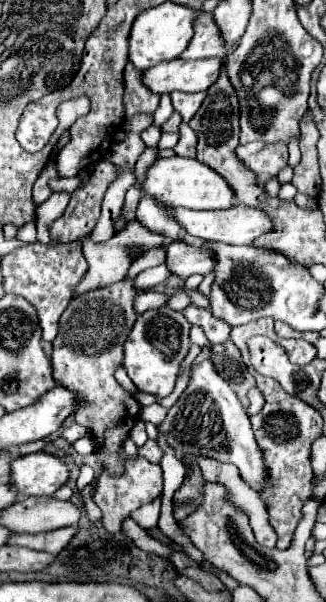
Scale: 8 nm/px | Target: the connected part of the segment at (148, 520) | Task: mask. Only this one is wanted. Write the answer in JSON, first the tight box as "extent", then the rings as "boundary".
{"extent":[131,495,161,529],"boundary":[[[161,495],[155,499],[155,503],[151,505],[143,505],[139,509],[135,509],[135,513],[131,513],[131,517],[143,527],[143,529],[153,529],[157,527],[157,519],[159,519],[159,511],[161,511]]]}

